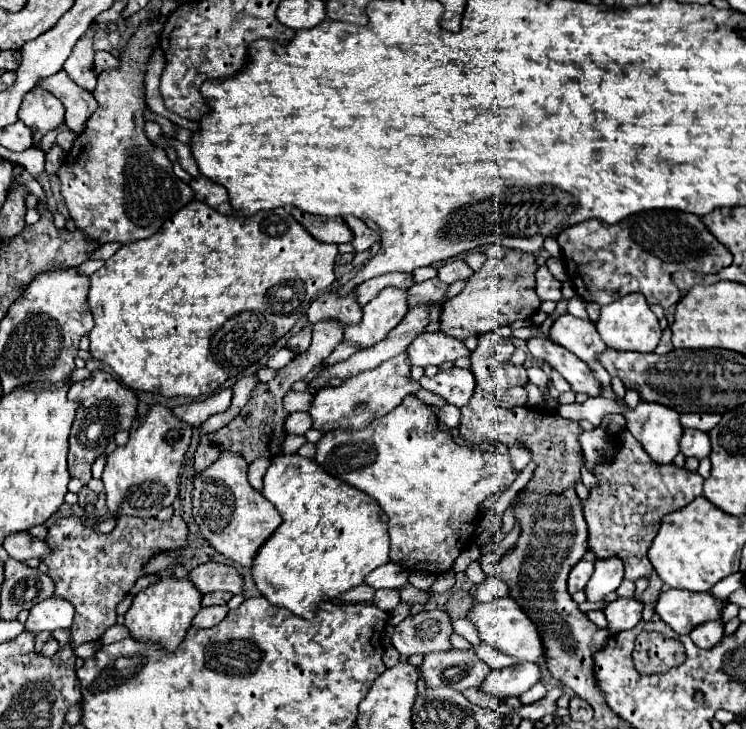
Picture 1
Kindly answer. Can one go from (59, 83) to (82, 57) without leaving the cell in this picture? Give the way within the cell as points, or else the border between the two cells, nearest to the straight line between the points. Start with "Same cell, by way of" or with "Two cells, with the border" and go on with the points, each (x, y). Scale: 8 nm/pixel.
Two cells, with the border (62, 70), (65, 70), (70, 75), (70, 78), (79, 87), (82, 87), (83, 89), (85, 89), (85, 91), (88, 91), (89, 93), (93, 94)

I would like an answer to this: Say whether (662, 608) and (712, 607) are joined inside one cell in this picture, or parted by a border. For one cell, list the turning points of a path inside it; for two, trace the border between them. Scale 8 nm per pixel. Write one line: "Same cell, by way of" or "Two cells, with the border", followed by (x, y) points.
Same cell, by way of (673, 606)

